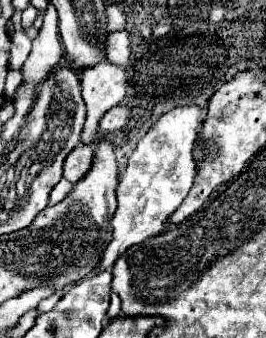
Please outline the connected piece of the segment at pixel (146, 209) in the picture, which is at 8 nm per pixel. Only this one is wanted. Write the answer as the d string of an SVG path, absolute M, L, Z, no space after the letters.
M197 103L175 107L165 115L161 115L159 121L153 123L147 135L137 143L125 171L119 175L117 185L119 207L111 219L113 239L103 251L103 257L99 265L91 271L91 275L97 275L99 271L113 267L117 255L129 249L131 245L143 243L145 239L159 235L163 231L167 217L185 201L197 171L191 149L197 137L197 127L203 121L203 113L205 109L199 107Z

